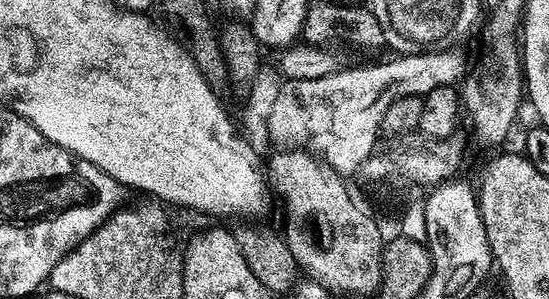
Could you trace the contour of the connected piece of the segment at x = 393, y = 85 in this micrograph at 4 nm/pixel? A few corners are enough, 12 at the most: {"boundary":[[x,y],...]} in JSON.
{"boundary":[[442,50],[290,84],[275,137],[310,144],[339,172],[375,155],[388,106],[454,86]]}

